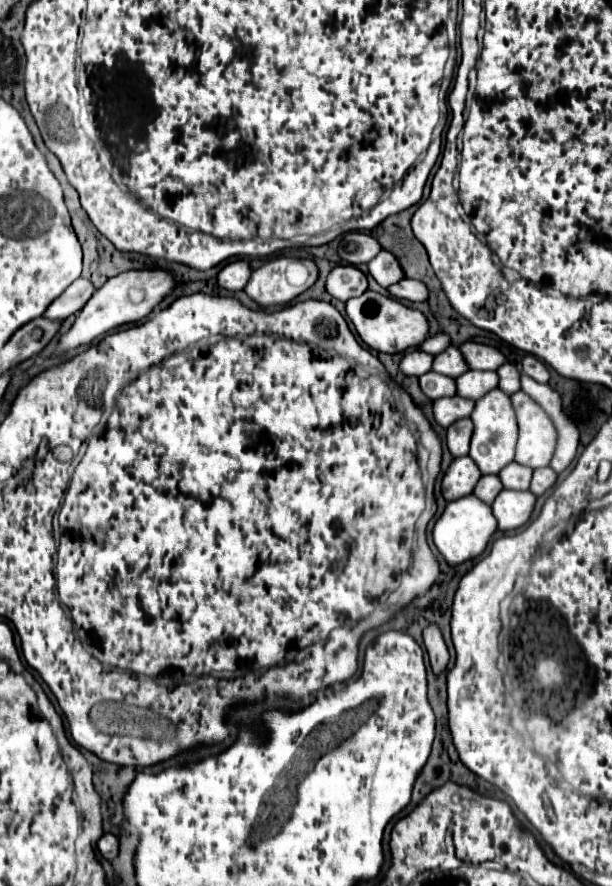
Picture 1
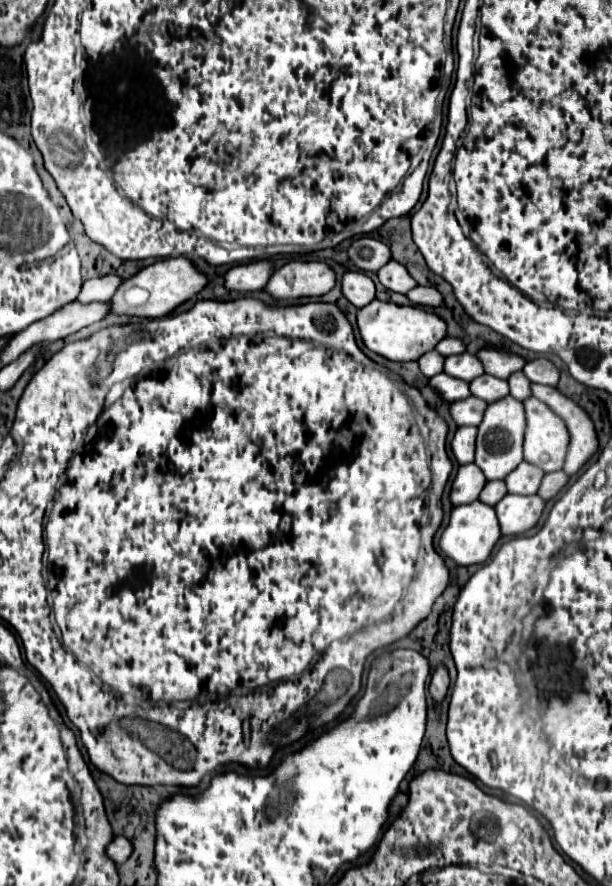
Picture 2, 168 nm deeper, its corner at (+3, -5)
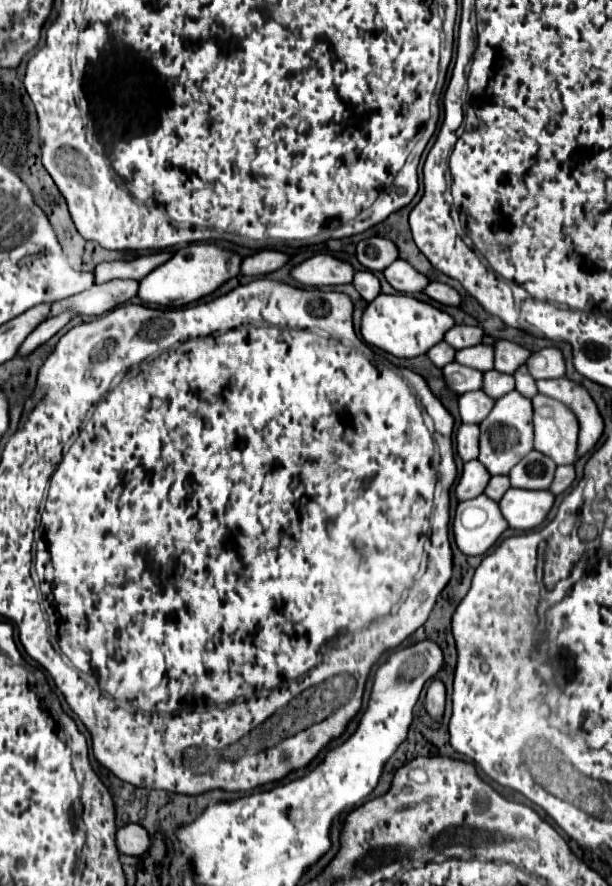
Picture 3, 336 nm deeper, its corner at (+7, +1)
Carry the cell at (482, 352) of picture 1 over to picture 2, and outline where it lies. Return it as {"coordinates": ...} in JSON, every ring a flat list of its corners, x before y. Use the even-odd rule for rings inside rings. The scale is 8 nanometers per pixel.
{"coordinates":[[483,348,475,356,481,360,481,364,483,364,487,374,491,374,495,378,503,378,503,380,507,376,511,376,513,372,521,370,523,364,525,364,525,360,521,356,515,356,515,354,509,354,509,352,501,352,501,350]]}

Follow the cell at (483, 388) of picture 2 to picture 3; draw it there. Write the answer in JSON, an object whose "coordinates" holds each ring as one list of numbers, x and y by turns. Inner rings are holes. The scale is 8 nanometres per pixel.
{"coordinates":[[489,370,489,372,485,372,483,378,485,378,483,390,495,400,509,394,511,390,515,390,515,378,511,374,501,374,497,370]]}

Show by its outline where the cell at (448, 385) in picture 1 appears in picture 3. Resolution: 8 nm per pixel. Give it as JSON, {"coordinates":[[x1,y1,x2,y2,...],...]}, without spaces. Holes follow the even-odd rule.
{"coordinates":[[457,362,447,364,443,368,443,376,445,376,447,386,457,394,481,390,481,386,483,386,483,372,463,366,463,364,457,364]]}

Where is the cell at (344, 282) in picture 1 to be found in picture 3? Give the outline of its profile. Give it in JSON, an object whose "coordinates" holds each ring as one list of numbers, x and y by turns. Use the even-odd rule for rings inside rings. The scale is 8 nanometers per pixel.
{"coordinates":[[363,270,363,272,357,272,355,278,353,278,353,286,359,290,359,294,371,302,373,298,377,298,381,294,381,284,377,280,377,276,369,270]]}

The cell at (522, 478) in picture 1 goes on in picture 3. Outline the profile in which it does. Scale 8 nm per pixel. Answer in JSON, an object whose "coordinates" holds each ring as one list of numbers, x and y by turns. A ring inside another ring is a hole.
{"coordinates":[[533,450,529,452,511,472,511,486,525,490,547,490,553,482,557,464,545,454]]}

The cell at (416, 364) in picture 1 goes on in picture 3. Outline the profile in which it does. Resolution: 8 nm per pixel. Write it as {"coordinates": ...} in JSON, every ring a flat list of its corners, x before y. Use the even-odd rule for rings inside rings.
{"coordinates":[[439,342,439,344,435,344,429,352,427,352,427,356,431,358,431,362,437,366,437,368,443,368,445,364,449,364,449,362,453,362,455,360,455,348,453,346,449,346,447,342]]}

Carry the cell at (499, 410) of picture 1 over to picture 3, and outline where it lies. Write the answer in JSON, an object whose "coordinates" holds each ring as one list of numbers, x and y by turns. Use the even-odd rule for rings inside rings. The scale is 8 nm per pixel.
{"coordinates":[[517,390,499,398,481,422,481,454,479,462,491,474,509,474,509,470,533,450,533,406,531,400,521,396]]}

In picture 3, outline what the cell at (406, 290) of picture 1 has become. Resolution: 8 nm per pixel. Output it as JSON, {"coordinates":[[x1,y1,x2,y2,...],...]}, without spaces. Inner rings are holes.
{"coordinates":[[431,282,427,288,425,288,425,294,445,306,459,306,461,304,461,294,447,286,447,284,441,284,441,282]]}

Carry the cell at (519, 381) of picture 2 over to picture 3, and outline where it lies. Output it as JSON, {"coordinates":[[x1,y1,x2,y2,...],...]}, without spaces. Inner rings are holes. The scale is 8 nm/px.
{"coordinates":[[521,366,513,376,515,376,515,382,517,382,517,386,515,386,515,390,517,390,517,392,521,392,521,394,523,394,523,396,527,396,527,398,533,398,533,396,537,394,535,378,529,374,527,366]]}

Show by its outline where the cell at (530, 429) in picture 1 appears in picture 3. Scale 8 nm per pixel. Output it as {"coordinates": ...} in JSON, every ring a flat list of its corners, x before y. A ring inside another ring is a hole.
{"coordinates":[[537,394,533,398,535,450,551,456,557,464,577,462,579,422,571,408,559,400]]}

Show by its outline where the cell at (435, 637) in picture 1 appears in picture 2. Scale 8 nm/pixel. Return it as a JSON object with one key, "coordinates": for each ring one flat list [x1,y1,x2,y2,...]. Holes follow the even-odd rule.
{"coordinates":[[437,664,433,676,431,676,431,684,429,684,429,692,433,696,433,700,443,700,445,694,447,694,447,688,449,688,449,674,445,670,443,664]]}

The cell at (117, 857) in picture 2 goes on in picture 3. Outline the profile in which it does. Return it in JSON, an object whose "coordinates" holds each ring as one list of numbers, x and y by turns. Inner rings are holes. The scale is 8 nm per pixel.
{"coordinates":[[127,824,117,832,117,846,121,854,141,856,151,848,151,838,143,826]]}

